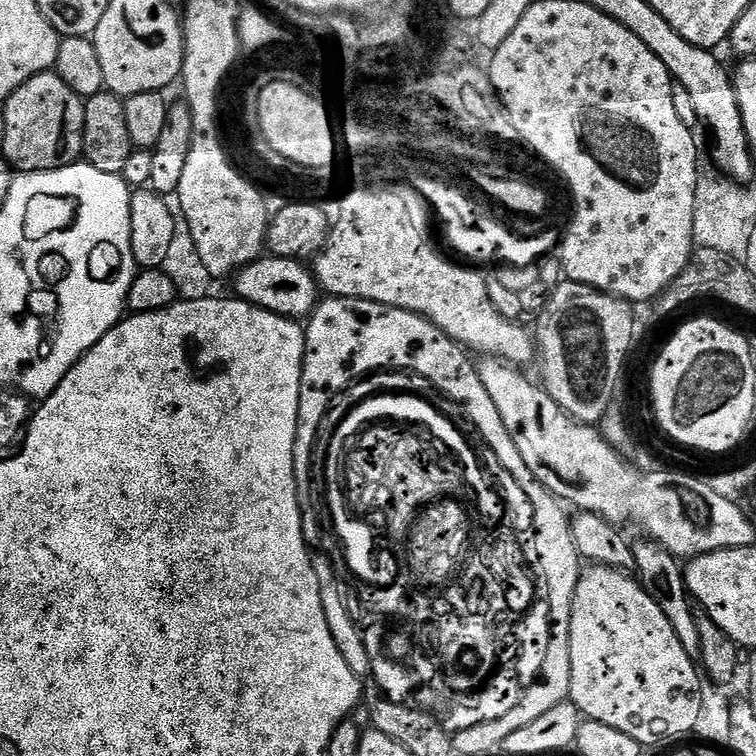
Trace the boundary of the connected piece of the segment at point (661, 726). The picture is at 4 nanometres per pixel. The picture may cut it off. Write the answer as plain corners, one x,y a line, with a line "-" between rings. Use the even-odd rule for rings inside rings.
604,564
585,567
574,590
568,641
572,667
570,700
576,705
581,717
614,726
614,730
630,734
630,738
642,746
676,740
687,732
695,733
705,694
705,689
700,688
700,676
696,673
697,661
692,660
686,650
682,650
682,642
678,642
674,626
666,622
666,614
658,610
658,602
646,594
639,579
633,578
627,571
607,568

